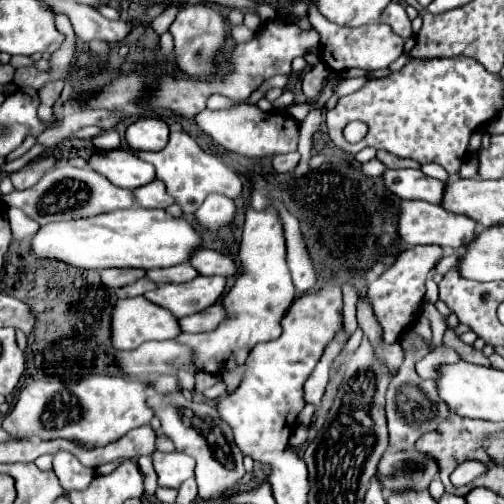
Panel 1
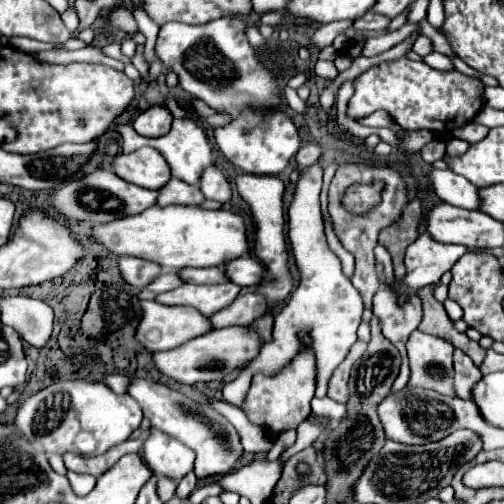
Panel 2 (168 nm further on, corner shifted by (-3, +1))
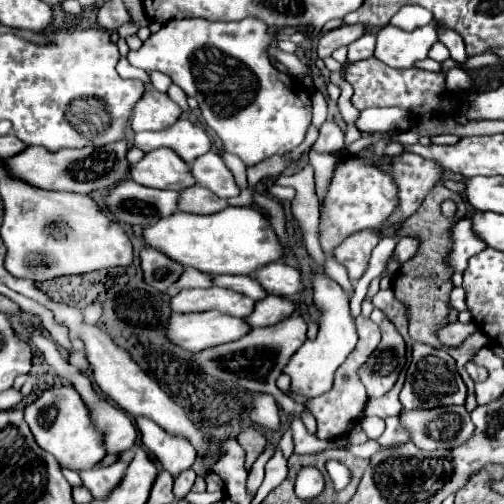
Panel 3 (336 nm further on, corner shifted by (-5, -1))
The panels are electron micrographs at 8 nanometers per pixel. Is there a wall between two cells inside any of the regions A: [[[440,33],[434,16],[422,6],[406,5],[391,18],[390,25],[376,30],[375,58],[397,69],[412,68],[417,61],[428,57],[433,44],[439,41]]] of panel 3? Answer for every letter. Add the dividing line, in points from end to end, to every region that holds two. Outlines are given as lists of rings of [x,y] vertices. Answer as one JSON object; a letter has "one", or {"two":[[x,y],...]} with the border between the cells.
{"A":{"two":[[433,21],[411,31],[390,25]]}}

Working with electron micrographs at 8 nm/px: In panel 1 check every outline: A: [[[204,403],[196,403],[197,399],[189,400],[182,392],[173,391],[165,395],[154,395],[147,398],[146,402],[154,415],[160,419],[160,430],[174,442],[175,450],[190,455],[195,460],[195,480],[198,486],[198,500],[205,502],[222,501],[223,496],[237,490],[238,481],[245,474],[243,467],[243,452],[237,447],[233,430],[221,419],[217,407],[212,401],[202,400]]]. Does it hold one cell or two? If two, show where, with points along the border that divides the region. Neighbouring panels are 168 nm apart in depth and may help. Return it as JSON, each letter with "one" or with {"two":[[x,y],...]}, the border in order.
{"A":"one"}

